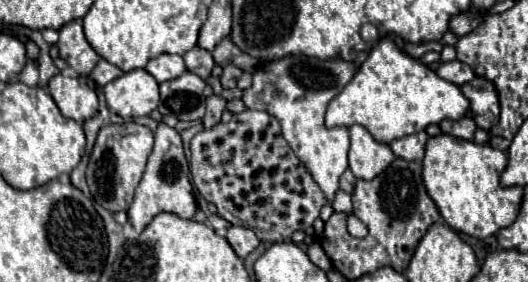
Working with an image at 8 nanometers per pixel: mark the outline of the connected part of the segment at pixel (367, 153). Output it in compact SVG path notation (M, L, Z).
M351 125L351 149L349 149L349 169L357 179L373 179L395 159L389 145L379 143L365 127Z

